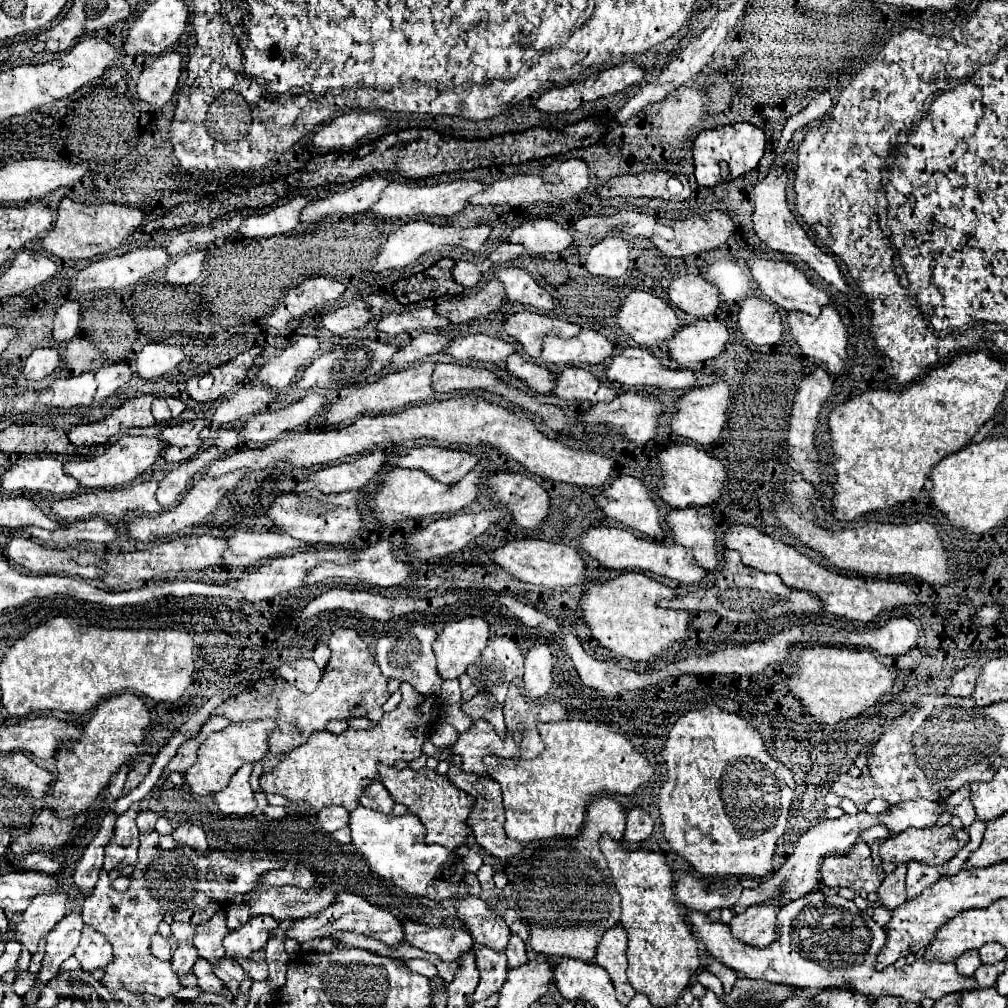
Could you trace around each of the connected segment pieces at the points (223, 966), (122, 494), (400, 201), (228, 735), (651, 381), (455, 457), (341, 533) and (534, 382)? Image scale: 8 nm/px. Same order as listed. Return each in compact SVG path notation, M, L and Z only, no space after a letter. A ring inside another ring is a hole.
M226 956L220 960L220 966L214 968L214 972L220 980L224 980L224 984L232 996L236 996L240 992L240 982L248 978L248 974L242 970L242 966L238 966L234 960L228 960Z
M142 482L142 484L134 484L134 486L124 486L124 488L100 488L100 490L90 490L90 492L82 492L76 494L72 498L64 498L64 500L56 500L50 504L50 510L54 512L54 516L62 522L74 522L74 520L84 520L90 516L102 516L102 514L124 514L128 510L132 512L148 512L148 514L156 514L158 510L158 502L156 502L156 490L158 490L158 482Z
M454 180L454 182L442 182L442 184L418 184L418 182L410 182L410 184L402 184L402 182L390 182L384 192L382 198L372 206L372 212L376 216L392 216L392 218L406 218L406 216L454 216L458 214L468 200L486 190L488 186L484 182L478 180Z
M246 720L246 722L232 722L220 732L212 732L198 748L198 760L194 766L190 766L184 772L186 784L192 788L192 792L206 796L206 794L216 794L222 788L228 786L232 774L246 762L256 762L262 760L268 752L268 734L276 728L272 720Z
M624 348L616 352L604 368L604 376L610 382L640 390L690 390L696 386L692 370L670 370L644 348Z
M418 446L418 448L410 448L408 454L400 456L396 460L396 466L410 470L424 470L428 476L432 476L442 484L456 484L478 462L480 458L476 454L446 450L438 446Z
M312 492L306 498L294 498L292 494L278 496L268 508L268 518L288 536L306 542L306 544L350 544L360 538L362 530L362 514L356 510L356 502L360 502L364 494L346 492L346 494L322 494Z
M512 354L506 360L506 370L522 380L530 390L534 390L536 394L546 394L548 388L554 388L554 374L530 360L524 360L524 356L520 354Z

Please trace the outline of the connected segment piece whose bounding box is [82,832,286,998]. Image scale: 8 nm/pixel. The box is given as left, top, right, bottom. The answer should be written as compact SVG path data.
M158 832L140 834L138 860L128 890L116 892L108 872L102 870L92 896L82 904L84 924L104 934L114 948L114 960L104 968L104 978L100 980L102 986L110 992L124 988L132 994L152 994L156 998L178 992L182 986L170 964L150 954L150 938L158 932L158 924L166 912L176 912L176 908L206 908L210 902L230 902L232 898L238 900L246 892L258 888L258 880L264 872L284 866L284 862L274 860L254 860L244 864L218 850L196 854L190 848L180 848L172 836L162 836Z

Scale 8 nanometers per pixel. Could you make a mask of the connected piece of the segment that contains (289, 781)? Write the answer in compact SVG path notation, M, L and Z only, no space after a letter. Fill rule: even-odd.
M408 682L400 684L400 692L402 702L398 708L386 712L382 720L368 730L348 728L342 734L314 732L306 744L288 752L270 774L260 776L260 788L268 794L282 794L294 802L308 802L316 812L326 806L342 806L348 812L354 810L364 788L376 780L378 758L394 758L394 762L414 760L422 754L424 740L430 736L436 698L418 694Z

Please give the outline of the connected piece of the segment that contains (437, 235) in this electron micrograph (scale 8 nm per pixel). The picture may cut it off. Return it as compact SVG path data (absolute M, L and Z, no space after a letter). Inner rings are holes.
M424 218L416 220L416 222L408 222L408 224L402 224L396 232L392 232L382 248L382 252L378 254L378 258L375 260L374 273L380 273L390 268L406 268L408 264L412 264L414 260L418 260L422 254L438 248L438 246L464 246L466 250L480 250L482 244L486 242L486 238L490 236L492 228L488 228L488 224L480 224L480 226L474 226L474 228L464 228L464 230L458 230L458 228L452 228L452 226L434 226L430 222L426 222Z

